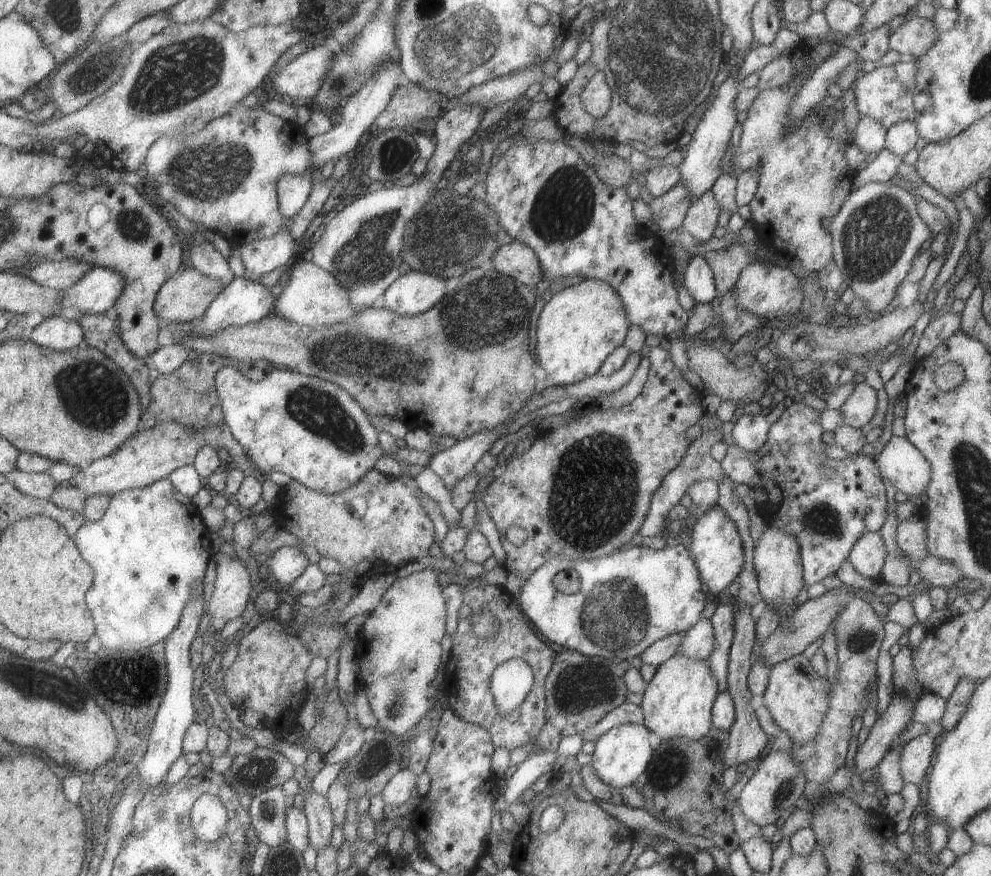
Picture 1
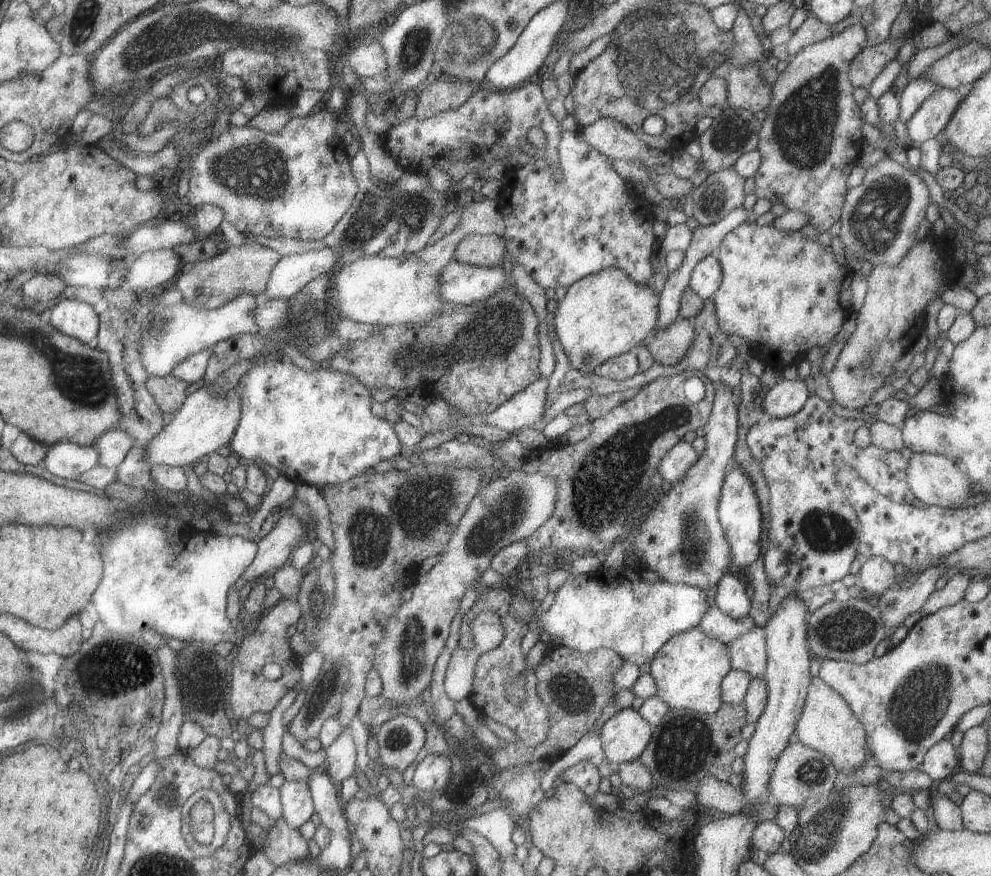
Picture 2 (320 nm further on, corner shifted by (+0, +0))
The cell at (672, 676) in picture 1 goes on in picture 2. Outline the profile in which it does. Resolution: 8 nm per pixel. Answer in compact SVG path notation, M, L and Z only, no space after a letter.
M695 626L675 634L655 652L650 662L649 675L656 684L656 696L667 704L667 708L707 715L715 714L715 710L722 706L720 683L730 669L729 652L725 645L709 638Z

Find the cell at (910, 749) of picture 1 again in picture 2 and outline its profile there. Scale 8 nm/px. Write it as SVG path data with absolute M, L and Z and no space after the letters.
M939 740L933 744L921 762L921 772L927 774L935 784L949 779L956 771L959 770L959 762L955 748L949 740Z

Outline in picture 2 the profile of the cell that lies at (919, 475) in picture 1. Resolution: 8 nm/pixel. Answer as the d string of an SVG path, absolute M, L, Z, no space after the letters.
M913 451L907 460L905 476L907 476L907 486L911 494L925 505L935 505L951 510L965 504L971 498L971 488L969 488L971 482L967 480L960 464L943 456Z

